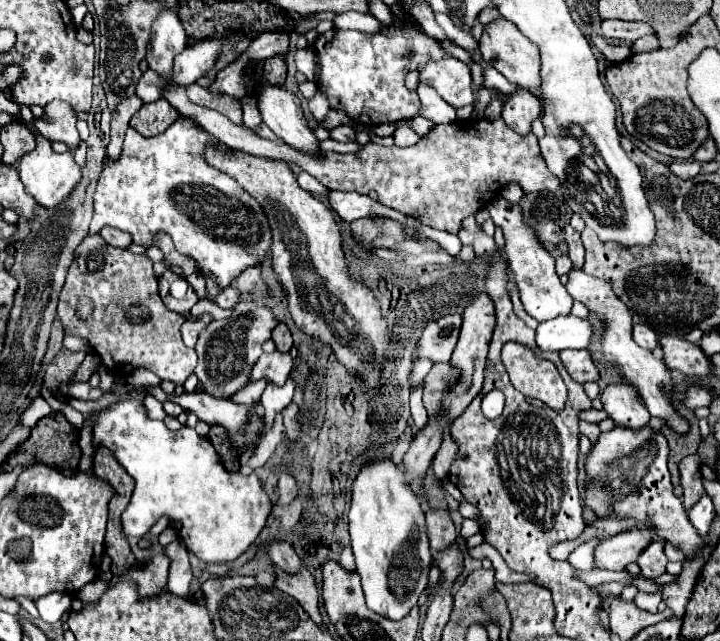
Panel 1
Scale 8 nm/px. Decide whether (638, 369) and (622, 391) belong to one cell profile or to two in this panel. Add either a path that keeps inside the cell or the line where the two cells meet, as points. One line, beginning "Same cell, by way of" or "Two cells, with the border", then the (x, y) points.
Two cells, with the border (622, 379), (625, 382), (634, 384), (638, 388), (642, 401), (652, 417)

